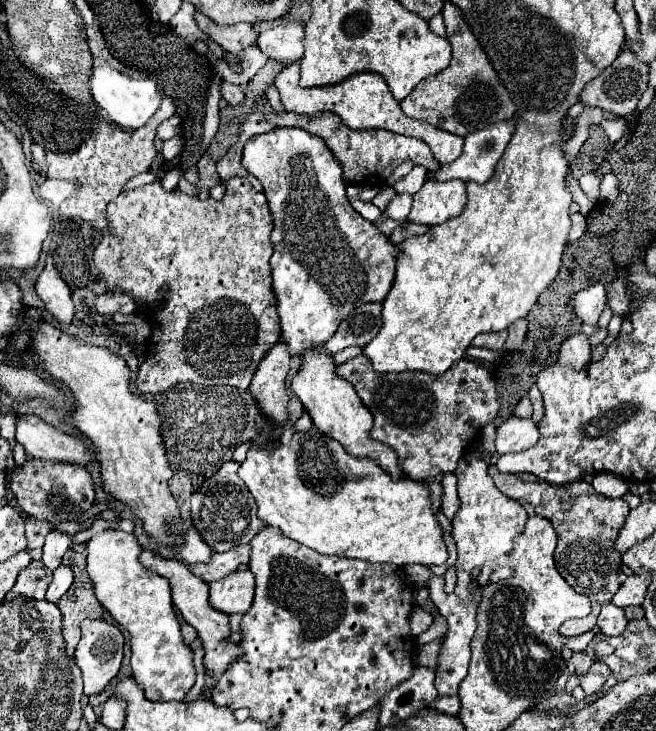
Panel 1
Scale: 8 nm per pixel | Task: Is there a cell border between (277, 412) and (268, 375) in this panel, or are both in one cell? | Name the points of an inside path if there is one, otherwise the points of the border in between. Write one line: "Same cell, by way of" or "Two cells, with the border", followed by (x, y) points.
Same cell, by way of (270, 399), (270, 386)

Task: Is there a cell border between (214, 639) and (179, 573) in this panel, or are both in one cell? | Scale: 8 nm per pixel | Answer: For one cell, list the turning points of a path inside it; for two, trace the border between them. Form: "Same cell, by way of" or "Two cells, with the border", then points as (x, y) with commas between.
Same cell, by way of (198, 603)

